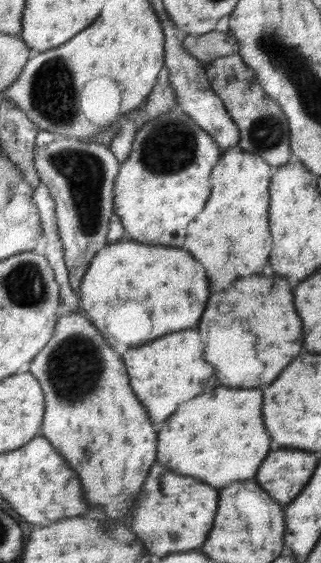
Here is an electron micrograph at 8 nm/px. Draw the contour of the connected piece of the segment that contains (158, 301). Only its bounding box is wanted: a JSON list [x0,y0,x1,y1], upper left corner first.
[79,239,209,347]

